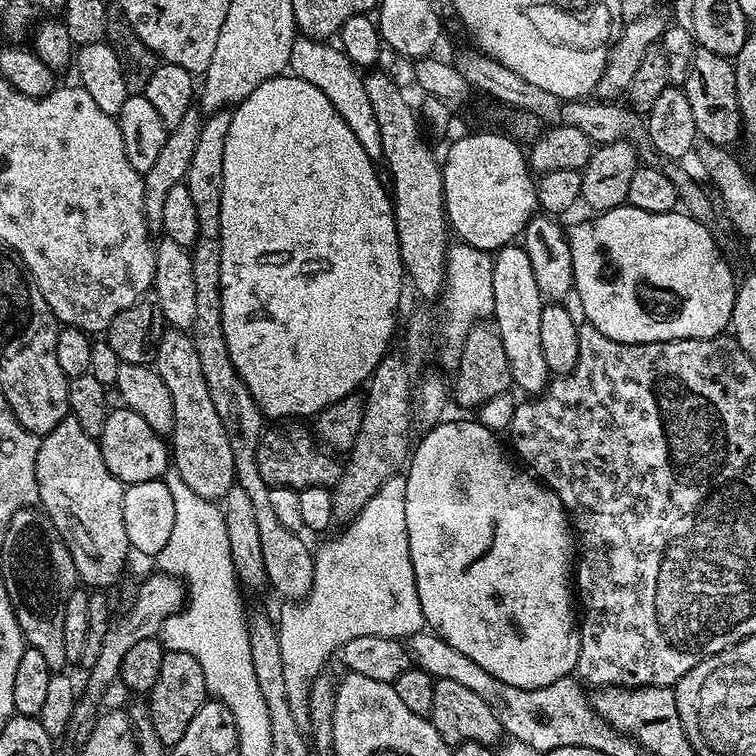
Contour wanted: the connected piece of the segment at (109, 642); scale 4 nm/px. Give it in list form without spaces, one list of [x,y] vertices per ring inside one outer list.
[[[157,571],[155,575],[148,576],[141,582],[140,589],[137,590],[136,597],[133,598],[132,605],[128,608],[128,613],[120,621],[117,619],[114,626],[109,627],[106,642],[102,642],[102,654],[98,654],[98,662],[94,662],[94,666],[87,673],[88,697],[85,700],[84,697],[77,699],[66,733],[67,739],[72,739],[76,746],[83,746],[90,738],[92,725],[95,724],[98,715],[95,704],[99,702],[100,695],[107,690],[108,684],[117,683],[126,650],[130,650],[130,646],[134,646],[134,642],[142,642],[142,638],[156,636],[162,622],[166,622],[166,618],[170,618],[184,607],[185,585],[169,573]]]

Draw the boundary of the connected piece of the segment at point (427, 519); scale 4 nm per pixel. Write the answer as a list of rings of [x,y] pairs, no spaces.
[[[448,418],[427,429],[421,436],[424,437],[421,438],[420,445],[417,448],[415,445],[411,449],[410,459],[406,464],[406,530],[410,546],[410,562],[414,570],[414,582],[425,625],[437,636],[450,642],[454,650],[466,654],[466,658],[478,662],[482,670],[487,670],[490,674],[494,674],[494,678],[510,686],[519,688],[550,686],[550,682],[558,682],[558,678],[573,675],[578,662],[580,630],[578,612],[574,607],[574,588],[570,583],[574,576],[574,528],[564,503],[558,498],[558,494],[554,494],[552,489],[541,483],[535,475],[529,474],[523,467],[515,468],[508,461],[509,453],[506,448],[504,453],[503,446],[496,441],[499,440],[497,433],[482,426],[479,419],[451,420]]]

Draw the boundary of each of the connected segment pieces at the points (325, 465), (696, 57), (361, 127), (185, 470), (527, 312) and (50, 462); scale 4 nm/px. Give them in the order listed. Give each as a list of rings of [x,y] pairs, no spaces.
[[[276,422],[265,427],[258,442],[258,470],[269,486],[287,488],[327,488],[331,489],[340,480],[342,464],[335,455],[329,454],[318,443],[315,435],[303,428],[300,422]]]
[[[697,47],[693,51],[692,63],[688,66],[688,74],[682,81],[682,87],[690,102],[690,110],[694,113],[697,133],[712,144],[731,145],[730,142],[735,136],[737,139],[740,124],[740,107],[734,90],[732,60]]]
[[[298,38],[292,47],[292,57],[288,63],[291,75],[310,82],[310,86],[318,86],[326,98],[330,98],[330,106],[338,110],[338,114],[354,130],[354,138],[362,142],[362,150],[373,158],[382,157],[382,138],[378,130],[378,122],[374,118],[374,106],[370,106],[370,98],[366,98],[366,86],[361,73],[355,64],[344,55],[339,47],[323,40]]]
[[[174,327],[164,331],[159,333],[154,344],[154,367],[162,382],[166,382],[166,390],[170,390],[170,402],[174,402],[174,426],[170,437],[171,463],[178,474],[182,474],[186,486],[194,490],[194,494],[213,502],[223,501],[236,483],[230,438],[226,438],[226,430],[218,419],[218,414],[214,414],[214,402],[210,398],[210,390],[206,390],[202,362],[198,362],[191,335]]]
[[[510,243],[495,253],[492,261],[492,289],[494,290],[494,302],[491,315],[496,316],[494,327],[506,350],[506,362],[510,362],[512,383],[517,389],[520,387],[524,394],[539,394],[548,387],[550,379],[546,358],[542,355],[542,330],[539,328],[546,301],[538,290],[538,282],[534,282],[534,269],[530,266],[530,258],[526,258],[526,250],[519,243]]]
[[[66,418],[61,424],[54,426],[54,430],[40,441],[36,459],[36,481],[39,507],[44,515],[50,518],[50,522],[54,522],[58,534],[62,534],[70,550],[70,558],[74,558],[79,583],[92,590],[108,590],[124,572],[130,545],[126,538],[126,522],[122,522],[125,485],[121,484],[118,478],[114,478],[110,470],[106,470],[97,437],[86,434],[82,426],[78,426],[78,422],[71,418]]]

